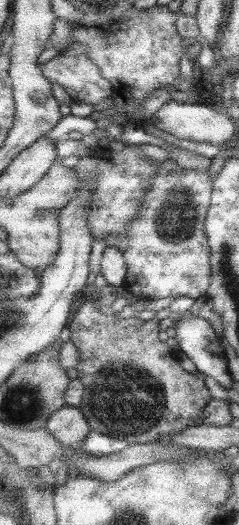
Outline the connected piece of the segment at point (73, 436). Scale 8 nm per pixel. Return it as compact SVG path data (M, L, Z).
M67 405L52 412L44 428L62 449L79 449L90 432L79 408Z

